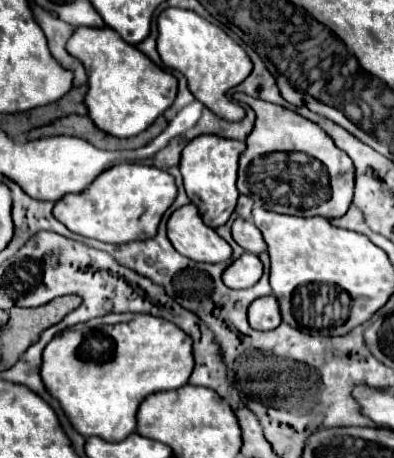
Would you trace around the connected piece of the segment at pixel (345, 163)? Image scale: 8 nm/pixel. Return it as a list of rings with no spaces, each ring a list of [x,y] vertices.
[[[236,93],[236,99],[248,103],[256,111],[256,125],[246,139],[248,149],[240,155],[240,169],[236,183],[240,195],[250,197],[256,207],[264,207],[274,213],[296,215],[296,217],[322,215],[326,219],[342,217],[352,205],[354,195],[354,163],[350,161],[350,157],[342,153],[342,149],[338,149],[334,141],[316,123],[304,119],[292,109],[262,99],[254,99],[246,93]]]

